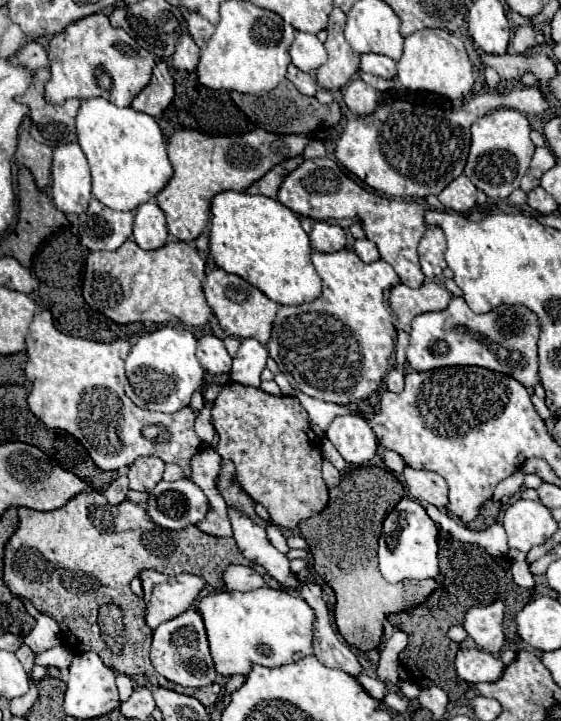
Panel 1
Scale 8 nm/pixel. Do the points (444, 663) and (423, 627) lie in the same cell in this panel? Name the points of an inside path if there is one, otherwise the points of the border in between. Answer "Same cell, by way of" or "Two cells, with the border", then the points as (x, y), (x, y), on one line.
Same cell, by way of (437, 645)

